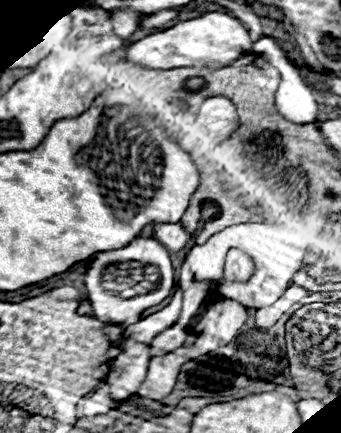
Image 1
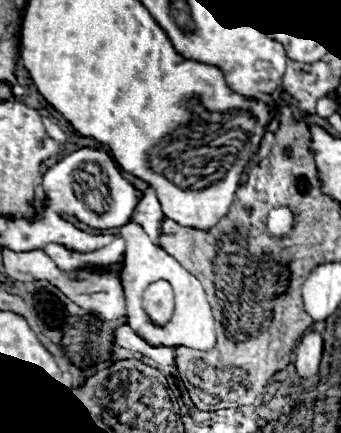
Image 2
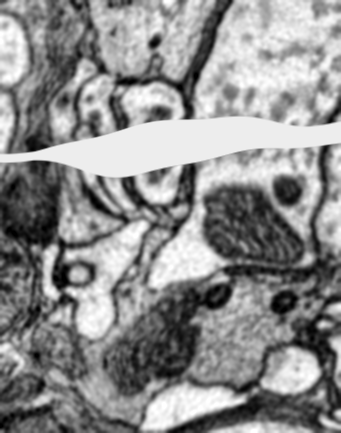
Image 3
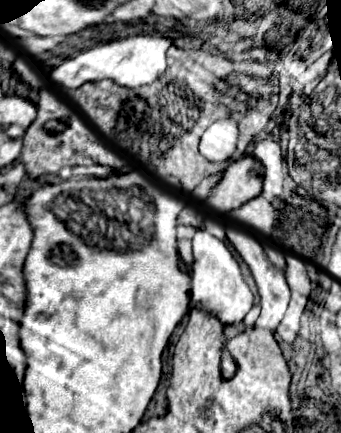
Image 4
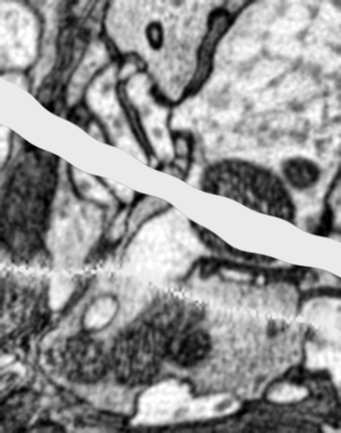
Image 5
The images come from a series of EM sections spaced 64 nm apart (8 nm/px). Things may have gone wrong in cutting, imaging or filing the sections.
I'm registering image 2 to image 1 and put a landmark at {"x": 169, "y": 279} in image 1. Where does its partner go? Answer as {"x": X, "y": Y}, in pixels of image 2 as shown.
{"x": 109, "y": 225}

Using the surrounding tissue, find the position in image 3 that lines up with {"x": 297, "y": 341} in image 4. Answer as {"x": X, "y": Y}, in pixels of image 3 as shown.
{"x": 82, "y": 58}

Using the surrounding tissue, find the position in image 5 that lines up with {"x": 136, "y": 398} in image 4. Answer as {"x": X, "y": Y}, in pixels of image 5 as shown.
{"x": 238, "y": 32}

